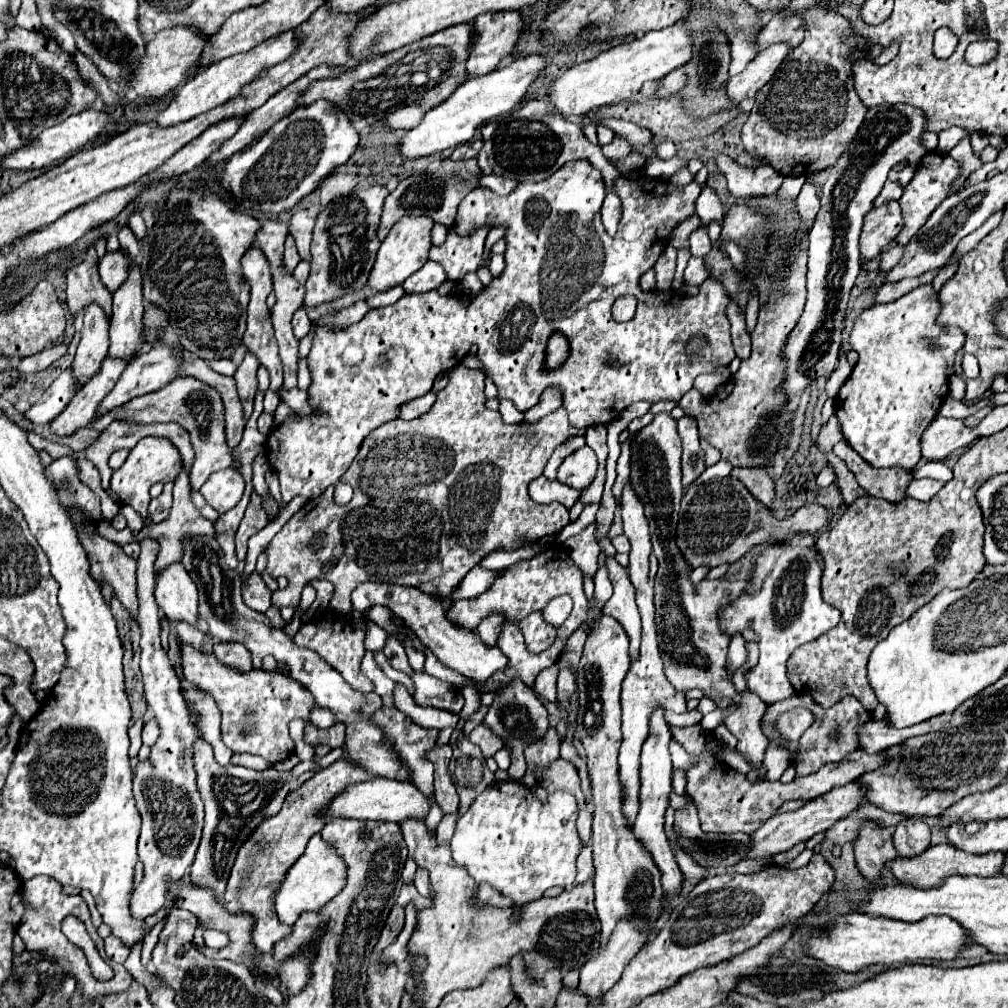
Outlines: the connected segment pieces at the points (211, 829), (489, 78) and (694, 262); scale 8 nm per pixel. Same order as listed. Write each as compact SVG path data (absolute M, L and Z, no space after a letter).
M184 698L190 722L198 730L198 738L192 744L194 748L194 770L196 770L196 786L204 800L204 830L202 840L192 864L190 882L194 886L202 886L214 892L214 898L224 896L226 878L230 876L230 868L234 864L234 854L238 852L238 846L242 844L242 838L250 836L250 830L258 826L258 822L270 814L276 814L286 798L286 794L292 790L290 786L290 772L280 772L276 768L270 770L252 770L244 766L218 766L212 756L212 746L202 738L198 718L192 712L190 702Z
M530 54L524 58L516 58L508 66L502 66L498 70L492 70L490 74L476 76L466 80L448 100L440 102L432 110L426 112L424 120L408 130L404 138L400 140L400 152L406 158L418 158L418 156L430 156L436 152L442 152L446 148L454 148L460 144L466 144L474 138L474 132L484 122L512 112L518 104L526 100L528 88L534 84L538 76L546 70L546 56L544 54Z
M690 256L688 266L684 270L684 283L690 286L700 286L710 275L710 270L702 266L702 258Z

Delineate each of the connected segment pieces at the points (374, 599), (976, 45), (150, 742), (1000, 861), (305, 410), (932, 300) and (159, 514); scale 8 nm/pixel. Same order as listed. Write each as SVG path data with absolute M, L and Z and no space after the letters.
M364 582L352 592L352 608L362 612L374 604L388 606L396 616L400 616L406 626L436 654L436 658L448 666L450 670L474 678L478 682L484 682L494 674L496 670L502 670L506 666L506 656L498 648L490 648L482 642L482 638L476 632L462 630L446 620L444 606L440 600L432 598L430 594L424 594L420 588L414 586L398 586L398 584L382 584L382 582Z
M978 40L972 42L966 50L966 62L970 62L972 66L980 66L980 64L988 64L996 58L998 54L998 42L996 40Z
M148 720L148 722L144 724L144 730L142 730L142 742L144 742L146 746L154 746L154 742L158 740L158 736L160 736L158 724L156 724L154 720Z
M938 844L938 846L930 846L926 852L922 852L920 856L914 856L914 858L900 858L898 856L894 862L888 864L888 868L904 884L912 884L916 888L932 888L932 886L936 888L950 876L982 876L982 878L998 876L1004 866L1004 860L1006 860L1006 852L970 854L970 852L958 850L952 844Z
M298 388L290 390L290 392L280 390L280 398L300 416L312 416L314 414L314 406L310 404L310 398L304 390L298 390Z
M926 284L890 304L876 304L864 310L850 334L850 344L860 354L860 358L850 378L840 388L834 406L842 426L842 434L848 440L848 444L876 468L902 466L906 470L912 470L920 462L922 432L934 420L942 404L942 398L948 394L948 380L944 378L952 374L954 354L958 348L962 348L964 336L958 328L938 328L936 314L938 298L932 286Z
M168 482L164 484L164 492L154 498L148 506L148 516L150 516L150 522L162 522L162 518L166 518L168 510L170 510L170 502L172 502L172 488L174 488L174 482Z

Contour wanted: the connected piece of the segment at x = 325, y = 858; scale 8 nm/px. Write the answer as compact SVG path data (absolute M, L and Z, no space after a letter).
M314 834L314 838L310 838L302 858L298 858L298 862L288 870L284 884L280 886L280 892L276 894L276 914L282 924L292 926L302 912L318 912L334 896L338 896L344 886L346 886L344 858L336 852L334 844L326 842L320 834Z

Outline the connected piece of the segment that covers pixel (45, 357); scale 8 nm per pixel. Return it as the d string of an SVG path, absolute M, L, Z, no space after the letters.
M64 344L50 346L50 348L42 350L42 352L34 354L34 356L22 358L22 362L18 364L16 370L22 372L22 374L36 374L36 372L42 372L42 370L46 370L54 360L58 360L60 356L64 356L64 352L66 352L66 346L64 346Z

